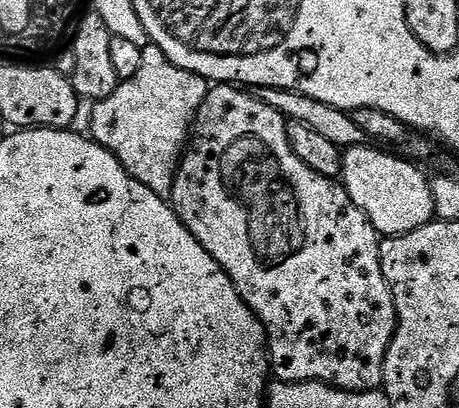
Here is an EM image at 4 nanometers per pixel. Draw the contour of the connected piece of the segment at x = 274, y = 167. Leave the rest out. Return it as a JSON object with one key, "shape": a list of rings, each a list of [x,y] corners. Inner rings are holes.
{"shape":[[[216,85],[211,88],[206,101],[201,105],[196,119],[192,122],[190,138],[186,150],[181,158],[179,167],[176,168],[176,180],[172,186],[170,206],[176,216],[184,223],[184,227],[218,261],[218,265],[230,277],[236,286],[236,291],[249,309],[256,314],[256,318],[264,325],[266,336],[266,350],[270,371],[282,383],[327,383],[329,387],[338,387],[341,391],[371,391],[372,363],[383,364],[392,334],[396,332],[396,306],[392,300],[392,291],[388,287],[386,277],[382,273],[380,264],[381,236],[374,224],[367,219],[350,201],[347,191],[339,182],[322,177],[314,173],[290,149],[288,140],[288,123],[284,116],[279,115],[274,109],[247,90],[236,85]]]}

